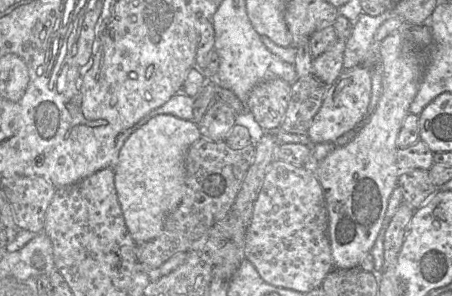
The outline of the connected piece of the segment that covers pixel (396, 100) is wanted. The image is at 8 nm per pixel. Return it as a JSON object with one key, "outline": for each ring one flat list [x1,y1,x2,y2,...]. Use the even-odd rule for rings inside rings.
{"outline":[[405,23,378,45,384,73,383,92,376,110,359,134,348,144,336,147,317,169,328,213,334,268,357,267,360,256,370,252,382,228,389,198,398,185,397,136,425,71,424,54,411,39,410,30,415,26,421,25]]}

